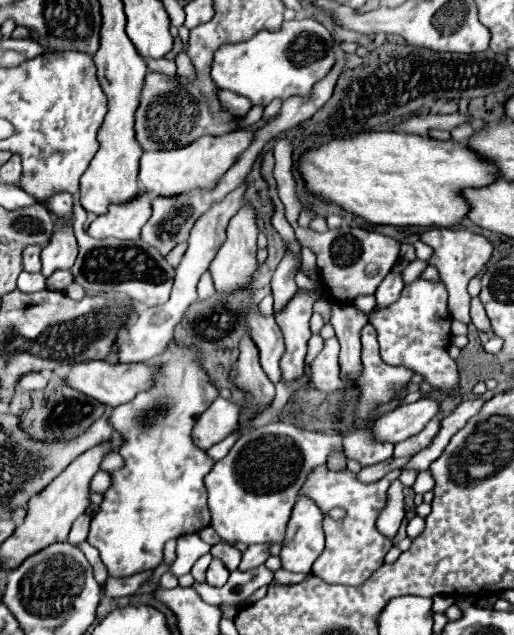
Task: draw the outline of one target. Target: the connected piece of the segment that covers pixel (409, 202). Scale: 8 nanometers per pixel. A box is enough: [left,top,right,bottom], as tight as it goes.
[300,132,498,226]

